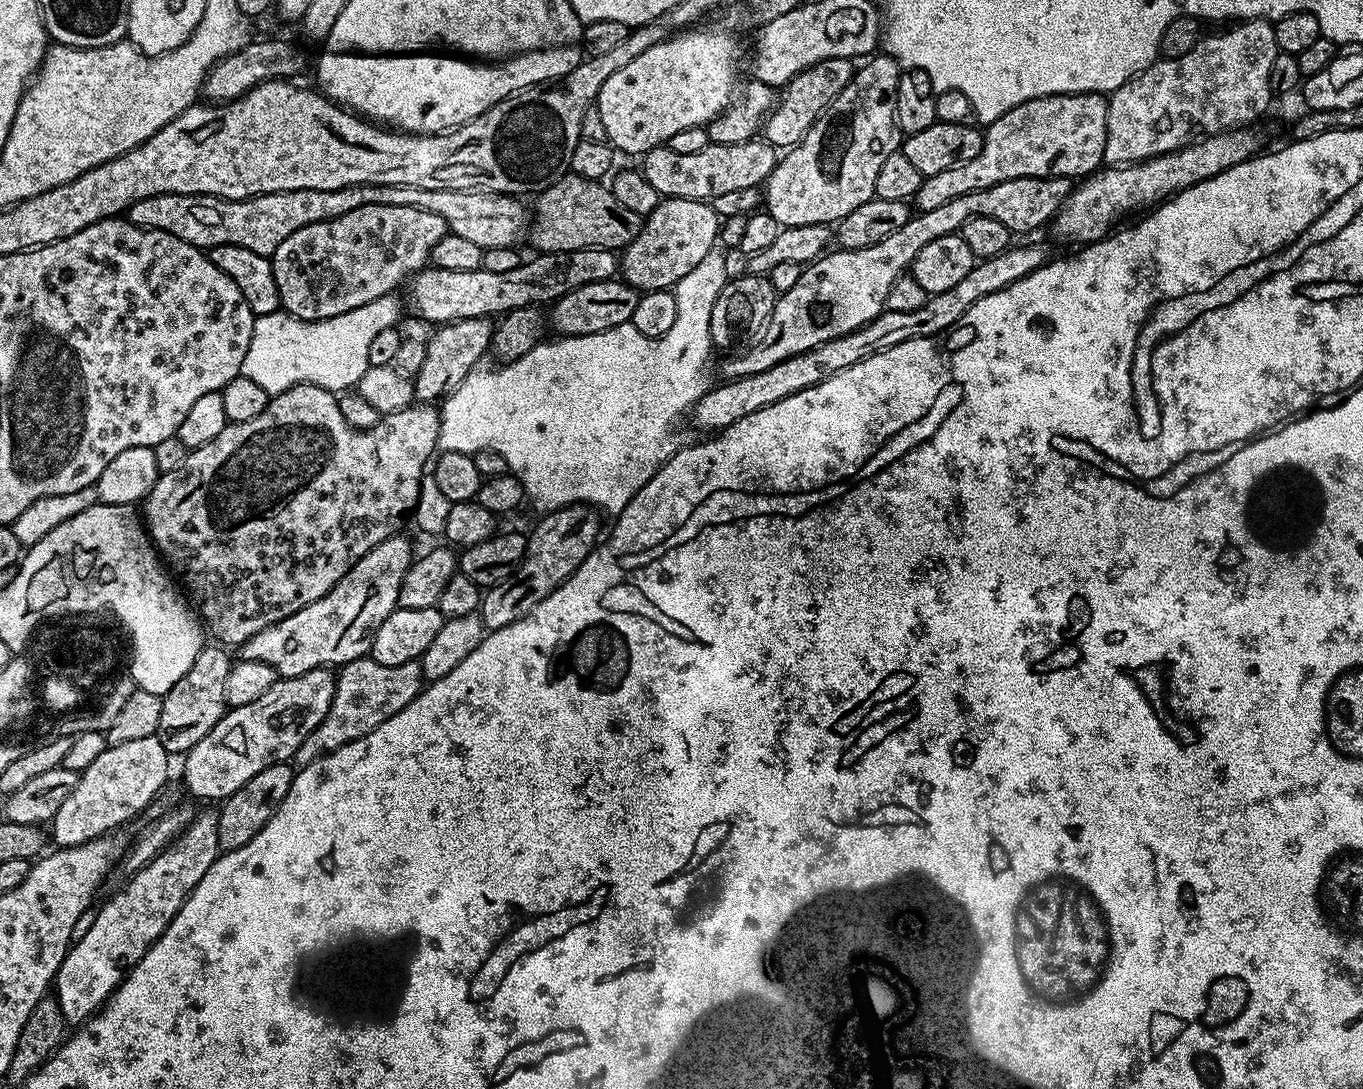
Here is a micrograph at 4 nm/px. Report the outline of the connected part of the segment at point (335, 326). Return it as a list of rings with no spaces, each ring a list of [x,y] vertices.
[[[395,295],[374,298],[374,302],[358,306],[358,310],[325,320],[300,320],[283,310],[257,316],[241,373],[258,382],[269,394],[284,392],[296,384],[322,386],[327,392],[337,394],[355,389],[370,367],[370,342],[380,330],[401,323],[400,304],[396,299]]]

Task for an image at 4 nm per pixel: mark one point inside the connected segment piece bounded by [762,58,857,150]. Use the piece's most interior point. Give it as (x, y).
(799, 104)

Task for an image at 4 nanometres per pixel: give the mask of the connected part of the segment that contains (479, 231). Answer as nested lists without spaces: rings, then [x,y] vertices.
[[[363,184],[362,186],[354,186],[353,188],[343,188],[342,190],[290,190],[289,192],[271,192],[265,196],[251,196],[248,200],[224,200],[220,196],[195,196],[194,194],[158,194],[154,198],[142,198],[142,202],[138,202],[133,208],[128,209],[126,219],[131,224],[138,224],[141,228],[153,228],[154,230],[162,230],[166,234],[174,234],[174,238],[182,238],[182,242],[190,242],[196,248],[211,250],[222,246],[223,244],[233,244],[234,246],[246,246],[246,250],[254,250],[254,254],[262,254],[271,258],[274,250],[278,250],[278,246],[282,246],[282,242],[286,238],[290,238],[290,234],[294,234],[294,230],[302,230],[302,226],[313,224],[314,222],[322,222],[330,218],[338,218],[342,214],[350,214],[350,210],[358,210],[358,206],[366,206],[367,204],[381,204],[382,206],[418,206],[422,210],[430,210],[430,214],[438,214],[438,218],[442,218],[442,222],[446,222],[449,232],[458,234],[462,238],[468,239],[469,242],[475,242],[479,248],[511,248],[519,245],[519,240],[525,239],[526,233],[530,228],[530,212],[524,209],[523,199],[517,198],[512,194],[503,192],[482,192],[467,188],[466,190],[418,190],[414,186],[378,186],[377,184]]]

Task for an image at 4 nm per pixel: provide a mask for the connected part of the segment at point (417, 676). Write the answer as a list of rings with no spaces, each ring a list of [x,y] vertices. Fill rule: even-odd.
[[[361,658],[343,665],[336,677],[334,698],[326,718],[298,746],[294,757],[297,765],[303,766],[314,762],[319,756],[338,750],[346,742],[362,738],[370,730],[377,728],[386,718],[398,714],[418,695],[425,683],[424,675],[417,661],[411,660],[402,666],[382,666],[377,660]]]

